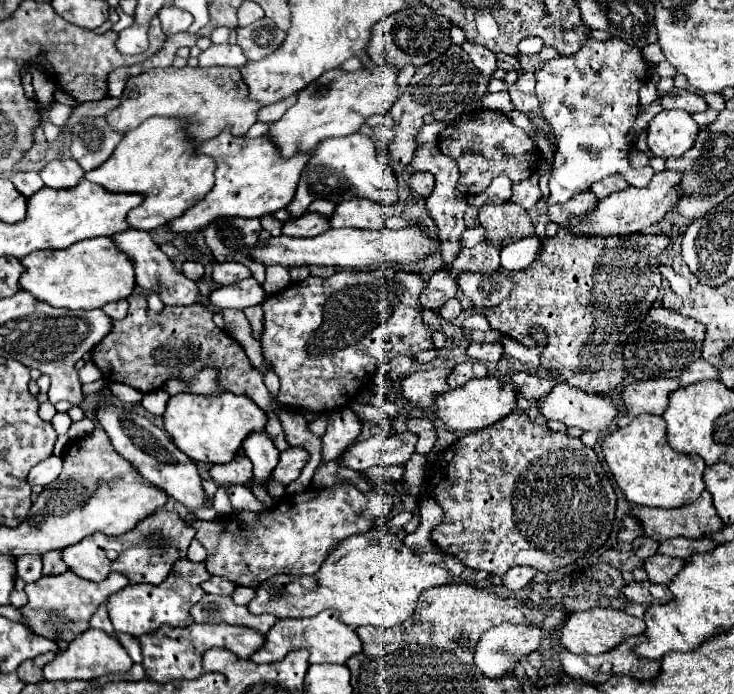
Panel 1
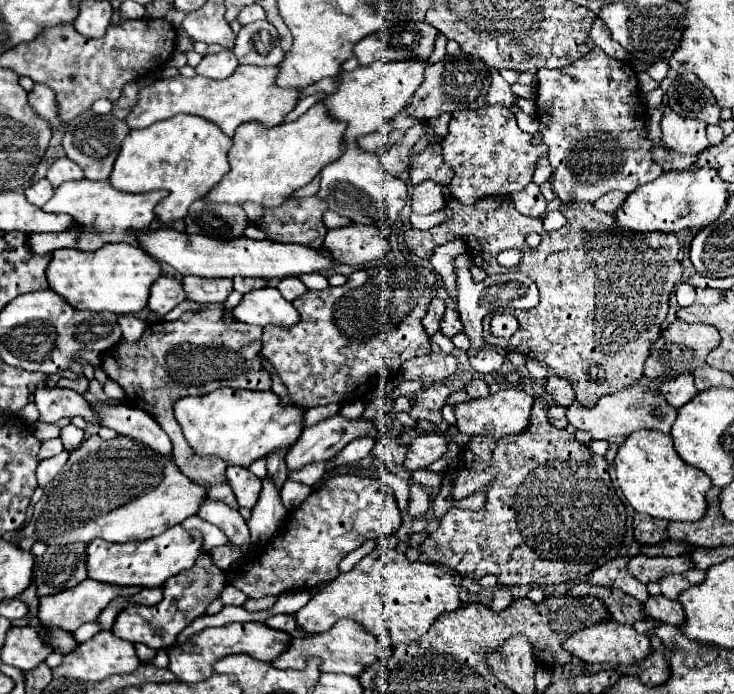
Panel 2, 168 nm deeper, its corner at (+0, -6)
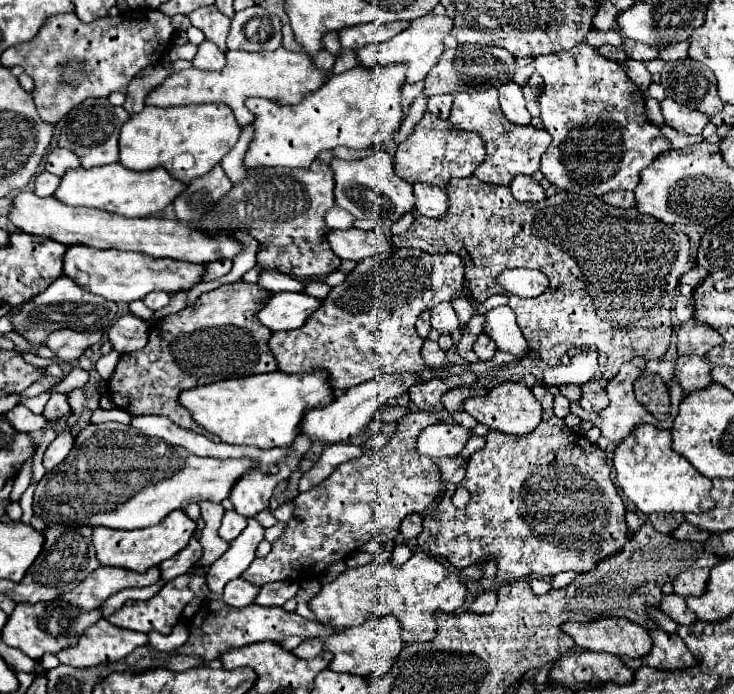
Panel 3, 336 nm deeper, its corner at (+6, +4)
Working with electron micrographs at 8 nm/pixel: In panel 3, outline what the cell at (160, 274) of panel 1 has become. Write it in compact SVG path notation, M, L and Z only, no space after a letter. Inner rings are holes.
M150 292L148 296L144 296L144 304L150 308L150 310L160 310L168 304L170 296L166 296L166 292Z

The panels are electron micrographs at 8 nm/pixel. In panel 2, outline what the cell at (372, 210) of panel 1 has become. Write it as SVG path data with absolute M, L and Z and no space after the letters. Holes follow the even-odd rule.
M348 224L328 230L324 246L328 246L336 258L348 266L368 264L370 260L382 258L390 250L380 230L372 224Z

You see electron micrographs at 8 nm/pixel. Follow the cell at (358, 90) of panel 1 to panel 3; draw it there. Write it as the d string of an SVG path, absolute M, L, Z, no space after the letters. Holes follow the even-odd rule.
M428 14L422 18L416 18L410 22L410 26L400 32L398 36L380 42L380 44L370 44L364 46L362 50L358 50L358 58L360 64L366 68L380 68L380 66L394 66L394 64L406 64L406 72L408 72L408 82L418 82L422 80L430 68L438 62L440 54L444 52L444 36L452 30L454 20L448 16L436 16L436 14Z

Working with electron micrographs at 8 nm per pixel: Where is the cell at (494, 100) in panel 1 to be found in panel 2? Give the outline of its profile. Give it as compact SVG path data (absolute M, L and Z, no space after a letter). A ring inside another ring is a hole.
M510 106L510 110L512 110L512 114L516 114L516 120L518 120L520 130L524 130L524 132L528 132L528 134L534 134L534 132L538 130L538 118L536 118L534 114L528 116L528 114L524 114L520 108L516 108L516 106Z

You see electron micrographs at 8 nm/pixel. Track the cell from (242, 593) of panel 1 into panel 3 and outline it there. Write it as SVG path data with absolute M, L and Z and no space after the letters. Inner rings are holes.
M274 582L260 588L256 604L262 606L282 606L286 600L294 598L298 592L298 584L294 582Z

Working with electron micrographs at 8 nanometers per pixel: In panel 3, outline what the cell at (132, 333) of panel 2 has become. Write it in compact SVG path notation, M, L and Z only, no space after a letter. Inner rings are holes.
M126 314L110 328L108 340L120 354L142 350L142 346L148 342L148 326L142 318Z

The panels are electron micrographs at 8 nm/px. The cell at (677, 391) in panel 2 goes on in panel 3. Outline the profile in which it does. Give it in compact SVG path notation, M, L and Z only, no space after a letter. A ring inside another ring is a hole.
M696 354L680 356L676 366L678 366L680 384L686 392L704 390L704 388L714 384L712 364L706 360L706 356L696 356Z

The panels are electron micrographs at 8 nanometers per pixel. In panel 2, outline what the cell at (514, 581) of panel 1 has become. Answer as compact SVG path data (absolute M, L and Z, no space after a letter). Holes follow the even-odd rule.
M496 586L496 592L494 592L494 600L492 600L492 608L494 610L502 610L502 608L508 608L512 604L514 596L512 596L512 590L508 586Z

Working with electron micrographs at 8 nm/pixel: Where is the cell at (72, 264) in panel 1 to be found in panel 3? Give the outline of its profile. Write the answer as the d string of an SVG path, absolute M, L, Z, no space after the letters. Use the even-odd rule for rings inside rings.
M68 248L64 260L64 274L70 276L78 286L86 288L92 294L104 296L114 302L132 302L142 300L146 294L154 290L162 290L168 294L176 294L182 290L190 290L192 286L202 282L206 272L204 264L190 264L170 258L152 258L138 252L122 252L122 250L96 250L96 248Z

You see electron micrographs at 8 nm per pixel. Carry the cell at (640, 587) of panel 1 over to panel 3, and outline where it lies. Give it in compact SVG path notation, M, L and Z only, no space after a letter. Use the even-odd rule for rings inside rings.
M676 594L664 596L662 602L660 602L660 610L662 610L666 616L670 616L672 620L676 620L678 624L690 626L690 624L694 624L694 622L698 620L696 614L686 606L686 598L676 596Z

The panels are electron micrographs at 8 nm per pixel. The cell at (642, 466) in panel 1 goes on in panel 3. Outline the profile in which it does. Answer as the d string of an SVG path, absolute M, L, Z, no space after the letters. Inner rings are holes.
M640 424L634 432L622 440L614 450L616 480L622 492L634 502L636 510L642 514L652 512L706 512L714 508L710 498L712 482L702 476L684 456L672 450L670 430L654 428L652 424Z

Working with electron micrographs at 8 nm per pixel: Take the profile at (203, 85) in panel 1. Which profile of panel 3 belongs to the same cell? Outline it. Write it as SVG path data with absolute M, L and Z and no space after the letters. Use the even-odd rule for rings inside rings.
M284 48L272 52L238 52L230 50L226 54L226 66L220 72L206 72L206 70L182 70L174 72L166 78L156 90L146 96L146 104L152 106L180 106L180 104L202 104L202 102L226 102L238 120L240 126L250 124L256 116L246 108L246 98L260 96L270 100L280 100L284 104L294 104L302 100L304 94L318 90L326 80L328 74L312 62L306 54L294 54Z

